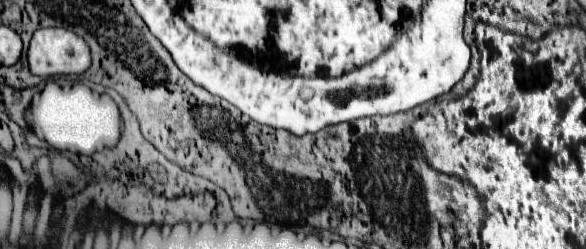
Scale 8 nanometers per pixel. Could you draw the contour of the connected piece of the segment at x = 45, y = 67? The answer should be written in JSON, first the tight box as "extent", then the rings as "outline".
{"extent":[28,28,90,76],"outline":[[[40,28],[30,42],[28,64],[36,76],[82,74],[90,68],[90,46],[66,28]]]}

